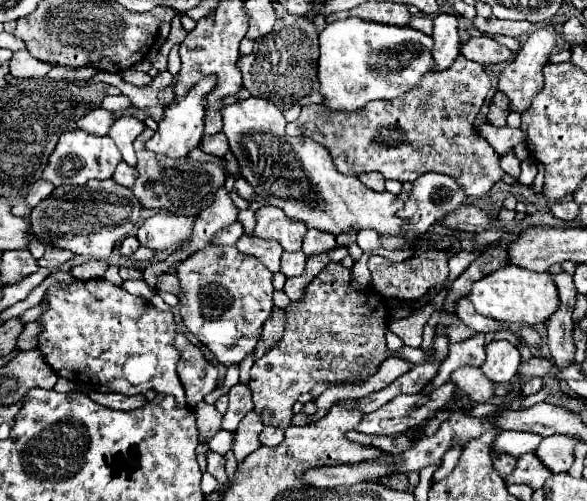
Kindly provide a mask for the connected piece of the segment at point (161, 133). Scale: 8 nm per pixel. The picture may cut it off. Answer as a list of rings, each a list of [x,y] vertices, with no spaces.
[[[209,76],[201,80],[199,84],[195,84],[183,100],[167,104],[165,116],[159,122],[157,132],[153,134],[153,138],[145,142],[145,150],[159,154],[159,156],[169,156],[169,158],[185,158],[193,148],[197,148],[203,136],[203,116],[205,116],[205,104],[201,100],[207,92],[213,90],[213,86],[215,86],[215,78]]]

